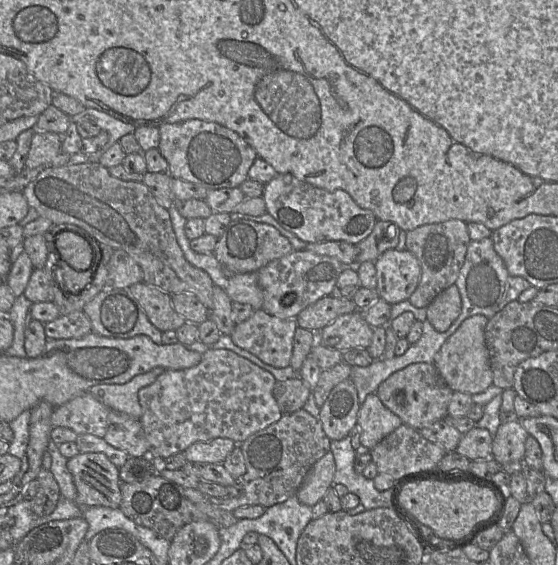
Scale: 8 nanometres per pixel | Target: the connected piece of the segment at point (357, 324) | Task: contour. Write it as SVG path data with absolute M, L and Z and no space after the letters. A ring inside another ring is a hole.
M360 310L341 315L317 332L317 343L339 351L364 348L373 337L373 328L364 320Z

